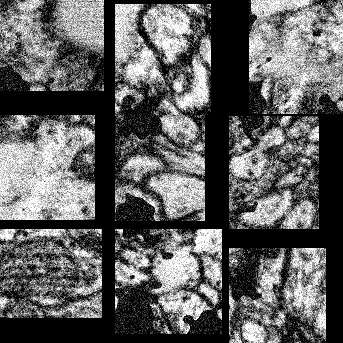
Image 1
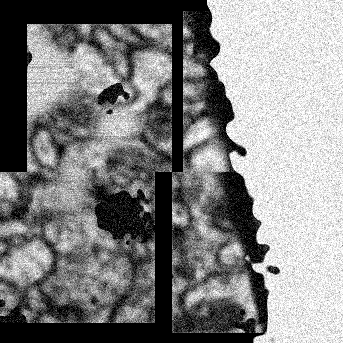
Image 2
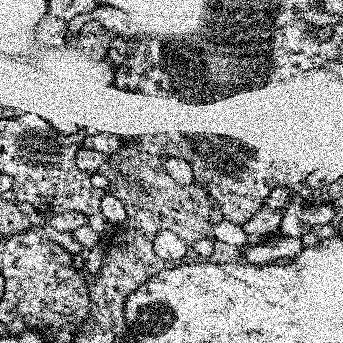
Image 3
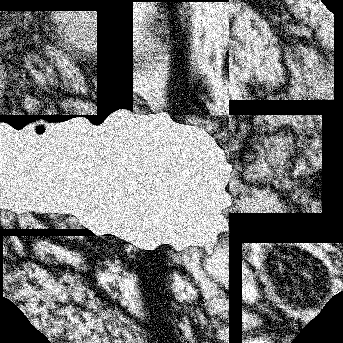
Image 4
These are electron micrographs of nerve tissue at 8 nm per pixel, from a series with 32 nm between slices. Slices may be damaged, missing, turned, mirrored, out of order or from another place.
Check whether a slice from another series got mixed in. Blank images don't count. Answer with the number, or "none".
4

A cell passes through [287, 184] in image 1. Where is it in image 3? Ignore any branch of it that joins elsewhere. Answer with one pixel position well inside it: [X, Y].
[86, 160]

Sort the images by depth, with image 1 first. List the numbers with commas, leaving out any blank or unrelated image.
1, 2, 3

